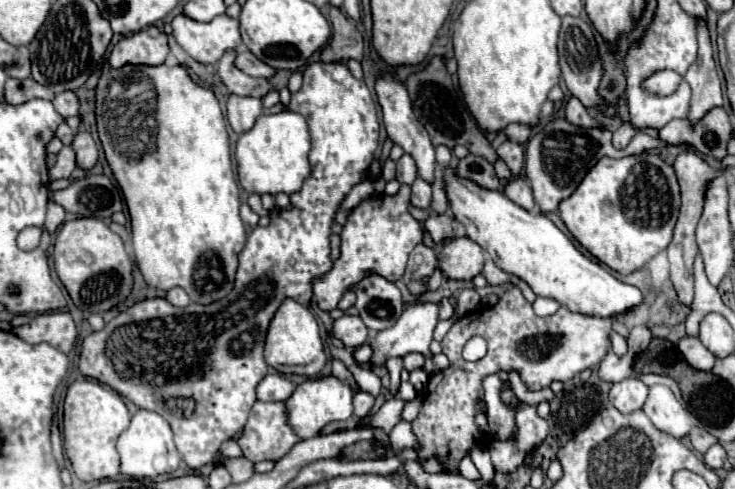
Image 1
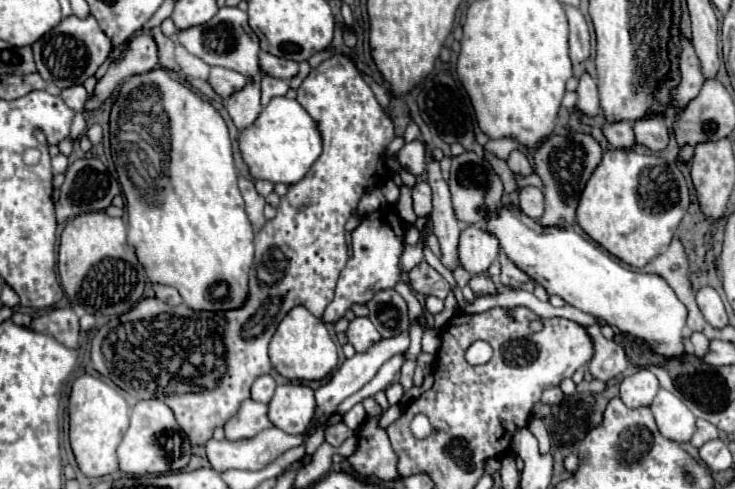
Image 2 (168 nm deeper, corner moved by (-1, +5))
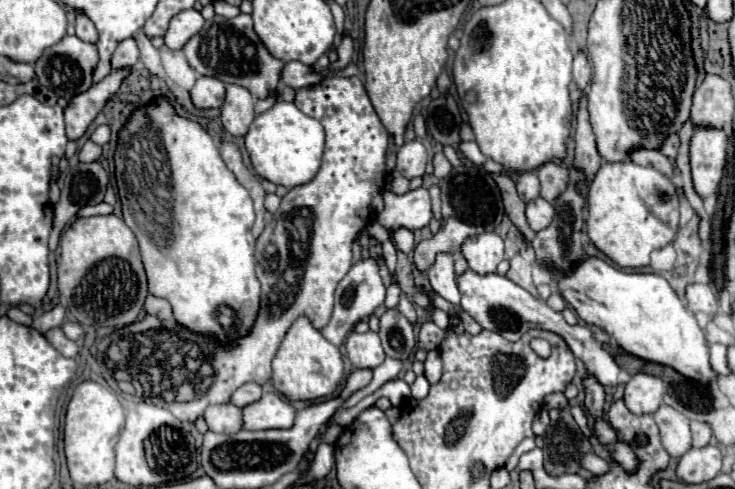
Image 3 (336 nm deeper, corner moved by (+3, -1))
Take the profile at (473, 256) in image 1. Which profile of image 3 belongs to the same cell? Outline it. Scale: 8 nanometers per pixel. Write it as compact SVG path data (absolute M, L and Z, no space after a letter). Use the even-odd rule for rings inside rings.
M484 232L464 242L462 254L474 272L478 272L480 276L486 276L496 272L498 264L504 260L504 242L498 234Z

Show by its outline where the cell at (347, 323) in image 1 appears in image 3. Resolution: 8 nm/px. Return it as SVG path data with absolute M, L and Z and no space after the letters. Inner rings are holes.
M372 330L366 332L366 334L352 332L346 338L346 352L348 352L348 358L354 364L354 368L374 370L386 358L384 350L382 350L382 344L380 344L380 336Z

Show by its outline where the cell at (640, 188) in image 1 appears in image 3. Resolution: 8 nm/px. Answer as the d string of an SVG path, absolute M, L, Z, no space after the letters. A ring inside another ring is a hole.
M604 162L588 190L588 218L586 232L590 240L610 260L622 268L642 268L650 264L650 254L668 246L678 230L678 192L670 178L646 168L626 162Z

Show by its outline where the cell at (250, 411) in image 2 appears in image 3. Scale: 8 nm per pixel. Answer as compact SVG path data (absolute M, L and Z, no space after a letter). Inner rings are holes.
M216 404L204 410L204 420L212 432L232 434L240 430L240 408L232 404Z

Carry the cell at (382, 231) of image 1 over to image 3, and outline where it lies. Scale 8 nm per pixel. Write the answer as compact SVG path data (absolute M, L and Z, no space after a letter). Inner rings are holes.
M372 258L368 260L360 260L358 264L354 264L350 268L350 272L344 276L344 280L338 284L336 288L336 304L334 304L334 312L332 312L332 318L328 322L328 326L322 330L322 336L326 340L330 340L332 344L340 346L346 336L352 332L352 328L356 326L356 322L368 318L380 304L384 304L384 296L386 296L386 288L382 284L382 278L378 274L378 266Z

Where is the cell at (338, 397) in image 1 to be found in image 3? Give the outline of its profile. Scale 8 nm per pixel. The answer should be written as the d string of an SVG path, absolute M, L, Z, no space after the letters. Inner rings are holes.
M274 392L262 394L260 400L242 408L244 430L268 430L268 428L290 428L296 410L284 398Z

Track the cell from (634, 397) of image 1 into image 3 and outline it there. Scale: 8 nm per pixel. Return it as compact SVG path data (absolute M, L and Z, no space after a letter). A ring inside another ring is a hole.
M638 372L626 384L624 400L628 410L634 414L654 414L660 408L664 394L666 394L666 388L660 378Z

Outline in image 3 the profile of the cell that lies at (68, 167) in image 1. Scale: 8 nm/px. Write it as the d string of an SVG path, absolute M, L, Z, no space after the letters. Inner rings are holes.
M88 140L82 148L80 148L80 162L96 162L102 156L102 148L98 144L94 144L92 140Z

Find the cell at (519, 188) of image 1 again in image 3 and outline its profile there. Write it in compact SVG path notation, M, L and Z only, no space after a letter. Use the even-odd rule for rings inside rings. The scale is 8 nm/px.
M536 198L534 202L530 202L526 206L526 218L528 218L528 224L532 230L544 230L548 228L548 224L552 222L554 218L554 206L550 202L546 202L544 198Z

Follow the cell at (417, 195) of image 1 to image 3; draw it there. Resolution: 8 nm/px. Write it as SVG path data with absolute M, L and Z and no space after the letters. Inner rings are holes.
M416 188L402 196L396 196L396 194L384 190L382 196L384 210L378 214L376 220L386 230L408 228L408 230L416 232L430 224L432 206L430 206L430 194L426 188Z

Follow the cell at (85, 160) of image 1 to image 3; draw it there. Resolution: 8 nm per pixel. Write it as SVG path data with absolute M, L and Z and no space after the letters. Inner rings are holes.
M108 124L98 126L98 128L92 132L90 140L92 140L92 142L96 142L96 144L100 144L100 146L108 144L108 142L110 142L110 126L108 126Z

